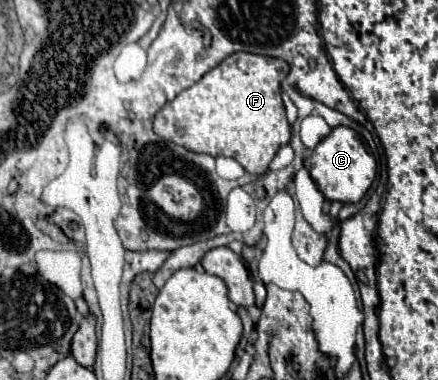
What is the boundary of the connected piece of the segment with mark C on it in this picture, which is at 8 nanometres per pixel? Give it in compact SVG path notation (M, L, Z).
M336 126L332 132L318 142L314 150L304 158L304 168L310 172L312 180L318 184L320 192L328 200L338 200L344 204L358 202L370 188L374 176L376 176L376 160L370 156L360 142L360 136L356 130L348 126Z

